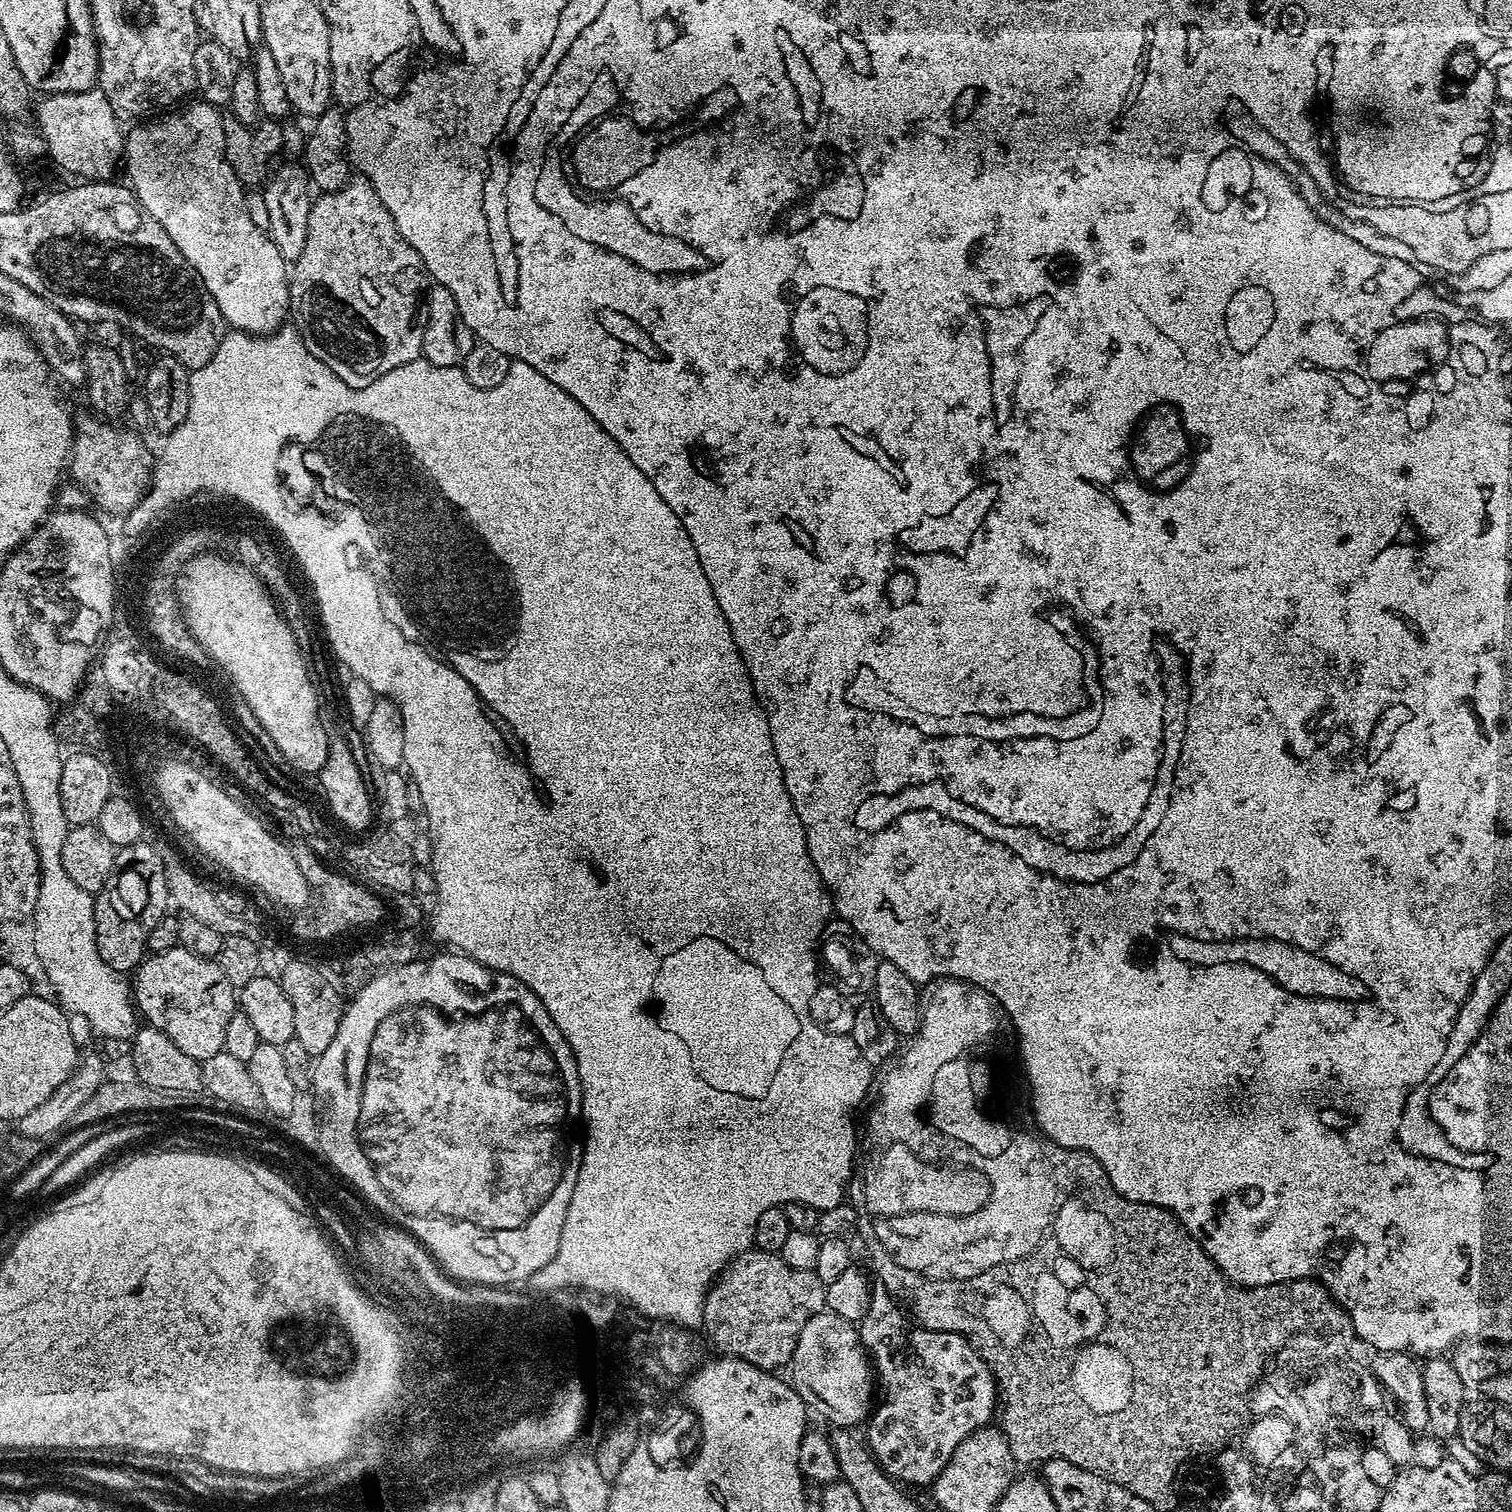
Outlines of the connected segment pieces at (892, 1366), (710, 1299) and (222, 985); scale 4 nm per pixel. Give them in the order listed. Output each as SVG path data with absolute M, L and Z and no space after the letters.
M879 1282L873 1283L870 1306L864 1319L859 1321L858 1335L861 1344L870 1350L870 1360L874 1365L875 1375L879 1378L879 1387L881 1389L882 1387L885 1388L884 1400L888 1404L882 1405L880 1409L877 1407L875 1411L871 1413L870 1423L872 1422L872 1425L868 1428L866 1443L872 1455L876 1457L877 1464L885 1469L889 1476L899 1478L901 1481L904 1479L908 1484L928 1484L928 1486L932 1486L935 1485L936 1479L940 1477L940 1471L946 1466L946 1462L952 1457L957 1446L961 1444L971 1432L977 1432L980 1428L989 1427L989 1425L993 1423L992 1411L994 1411L995 1408L997 1411L998 1408L998 1381L996 1377L992 1375L992 1370L989 1368L988 1363L974 1350L971 1340L967 1340L966 1337L961 1336L958 1332L932 1332L929 1328L919 1326L912 1326L912 1329L908 1332L909 1321L907 1319L904 1321L903 1318L900 1317L900 1312L902 1313L901 1305L892 1299L891 1294L884 1289L883 1284Z
M749 1250L735 1256L732 1263L716 1278L704 1299L703 1331L708 1331L717 1353L733 1356L750 1362L756 1368L780 1370L787 1365L796 1351L796 1338L802 1334L802 1326L814 1318L814 1314L825 1311L825 1285L816 1277L815 1271L794 1270L774 1252Z
M177 946L141 960L135 976L134 999L151 1027L162 1030L180 1050L201 1062L224 1051L226 1026L238 1010L238 992L222 974L219 962Z

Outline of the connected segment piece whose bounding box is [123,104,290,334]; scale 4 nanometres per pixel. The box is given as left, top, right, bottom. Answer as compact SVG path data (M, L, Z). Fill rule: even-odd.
M192 104L189 108L181 107L179 110L169 111L161 120L156 120L153 124L140 124L132 133L128 132L126 143L124 146L123 159L128 162L128 176L130 187L136 194L136 199L147 212L166 230L166 234L170 234L170 238L174 238L174 246L178 246L178 250L182 250L182 254L186 258L186 262L190 262L190 266L194 266L194 270L202 278L202 282L206 286L206 290L210 290L210 294L214 298L214 302L218 302L218 306L222 310L225 321L233 329L242 332L251 332L253 334L267 334L275 332L277 328L285 323L284 320L290 316L290 268L282 258L282 254L278 250L278 246L272 241L265 229L254 224L254 218L249 214L247 202L245 200L246 188L243 188L241 177L236 175L236 171L230 166L227 156L225 155L226 145L226 124L220 121L220 116L208 104Z

